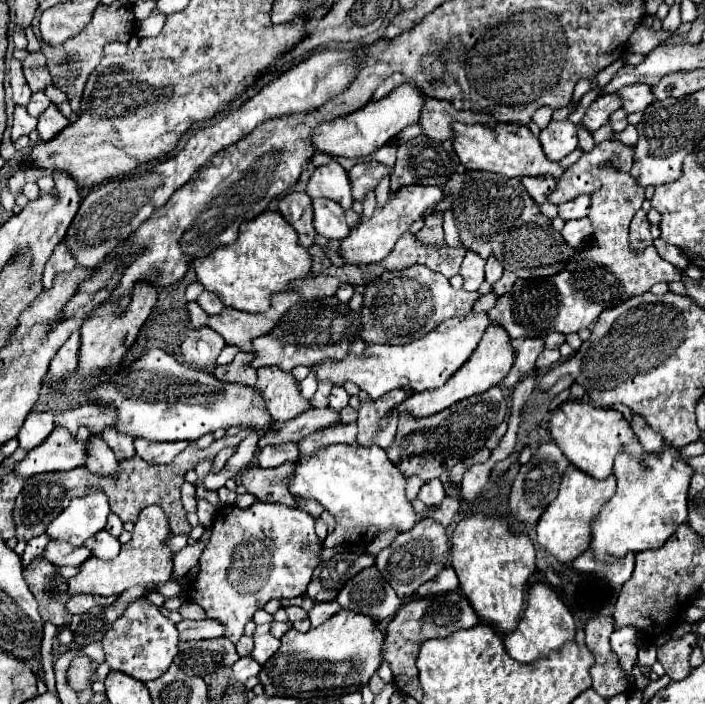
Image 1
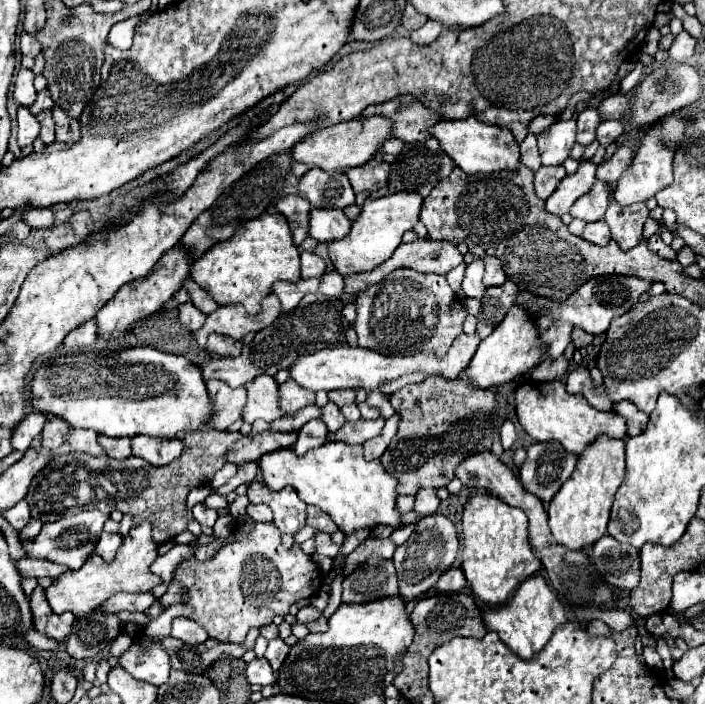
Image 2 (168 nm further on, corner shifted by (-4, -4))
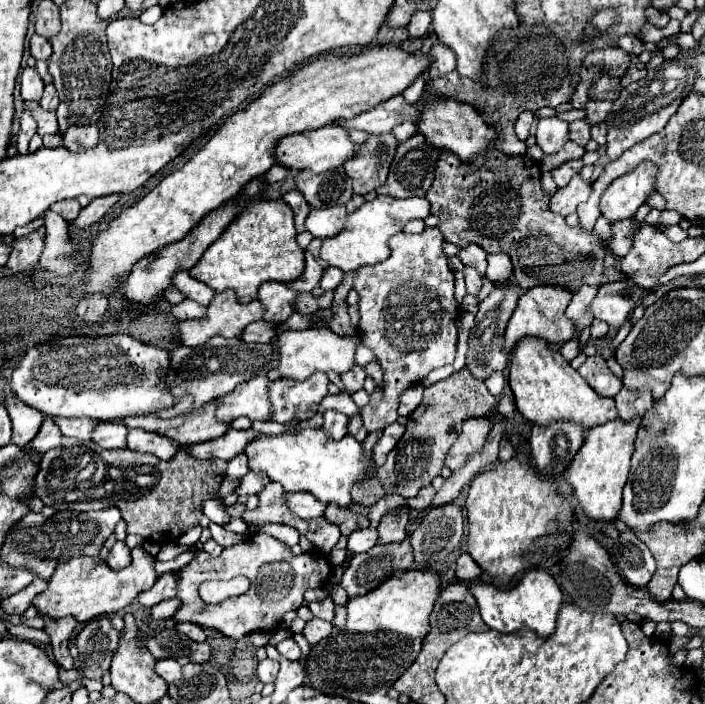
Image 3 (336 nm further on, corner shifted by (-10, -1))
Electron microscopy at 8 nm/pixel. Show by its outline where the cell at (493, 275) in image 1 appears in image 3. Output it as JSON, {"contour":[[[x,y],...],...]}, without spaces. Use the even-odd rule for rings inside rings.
{"contour":[[[497,253],[497,255],[489,255],[487,257],[489,265],[487,265],[487,279],[491,283],[503,283],[507,279],[513,277],[513,265],[511,265],[511,259],[503,253]]]}

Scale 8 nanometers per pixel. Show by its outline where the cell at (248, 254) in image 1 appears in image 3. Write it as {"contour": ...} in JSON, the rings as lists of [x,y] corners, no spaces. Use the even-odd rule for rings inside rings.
{"contour":[[[261,201],[247,205],[231,223],[229,227],[221,233],[221,237],[203,253],[199,263],[189,271],[191,277],[197,281],[207,283],[213,291],[223,293],[225,289],[233,289],[237,293],[239,303],[251,303],[257,297],[259,285],[265,281],[281,281],[281,283],[291,283],[299,279],[299,275],[305,269],[305,253],[299,249],[295,241],[295,227],[293,227],[293,211],[287,207],[283,201]]]}

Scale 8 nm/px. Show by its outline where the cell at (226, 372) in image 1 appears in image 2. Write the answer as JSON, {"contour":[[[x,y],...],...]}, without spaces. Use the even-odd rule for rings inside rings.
{"contour":[[[209,380],[205,386],[209,390],[209,398],[213,398],[213,422],[209,424],[209,428],[229,428],[235,420],[241,418],[241,410],[247,398],[245,388],[233,390],[221,380]]]}

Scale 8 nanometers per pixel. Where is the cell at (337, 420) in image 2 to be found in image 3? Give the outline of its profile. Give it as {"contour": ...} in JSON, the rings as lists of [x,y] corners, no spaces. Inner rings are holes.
{"contour":[[[351,415],[347,429],[349,429],[349,435],[353,435],[353,437],[359,439],[359,441],[365,441],[367,431],[365,431],[365,427],[363,427],[363,423],[361,423],[361,415]]]}

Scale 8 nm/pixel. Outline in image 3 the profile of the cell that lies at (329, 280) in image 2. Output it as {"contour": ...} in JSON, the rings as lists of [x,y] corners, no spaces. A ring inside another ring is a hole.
{"contour":[[[325,267],[325,273],[323,273],[323,279],[321,279],[321,289],[323,291],[329,291],[329,289],[335,289],[343,279],[343,271],[341,269],[335,269],[335,267]]]}

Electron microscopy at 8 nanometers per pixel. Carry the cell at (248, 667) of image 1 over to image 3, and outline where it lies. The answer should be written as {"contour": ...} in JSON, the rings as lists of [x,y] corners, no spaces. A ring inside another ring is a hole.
{"contour":[[[263,659],[257,665],[257,675],[263,683],[273,683],[277,677],[277,671],[279,671],[279,663],[273,659]]]}

